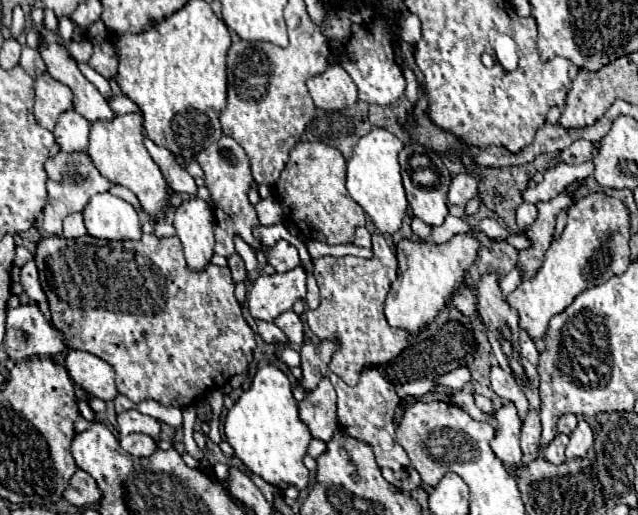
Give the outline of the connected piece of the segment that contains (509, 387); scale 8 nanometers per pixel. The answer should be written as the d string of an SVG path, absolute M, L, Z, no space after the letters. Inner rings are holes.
M499 366L491 368L491 386L493 390L507 402L513 402L517 406L519 416L527 416L529 410L529 402L525 398L525 392L519 388L519 384L515 382L515 378L511 374L507 374L505 370L501 370Z

